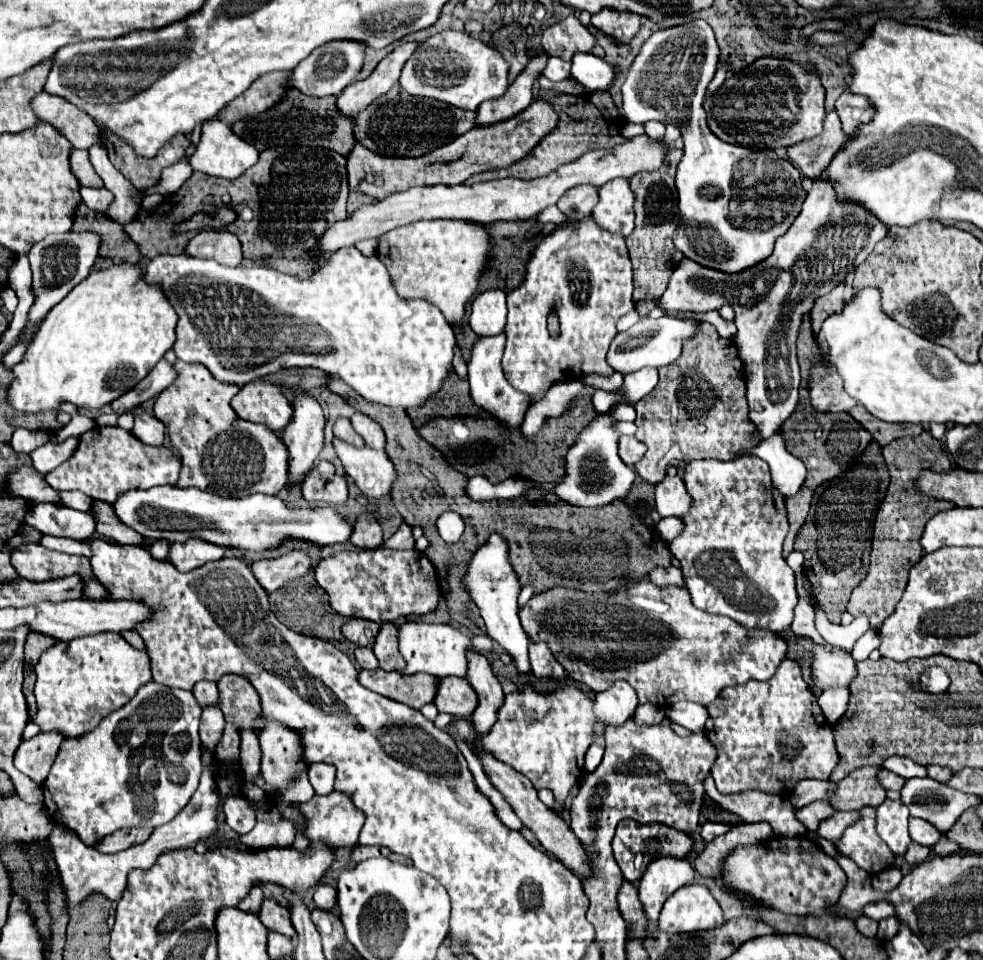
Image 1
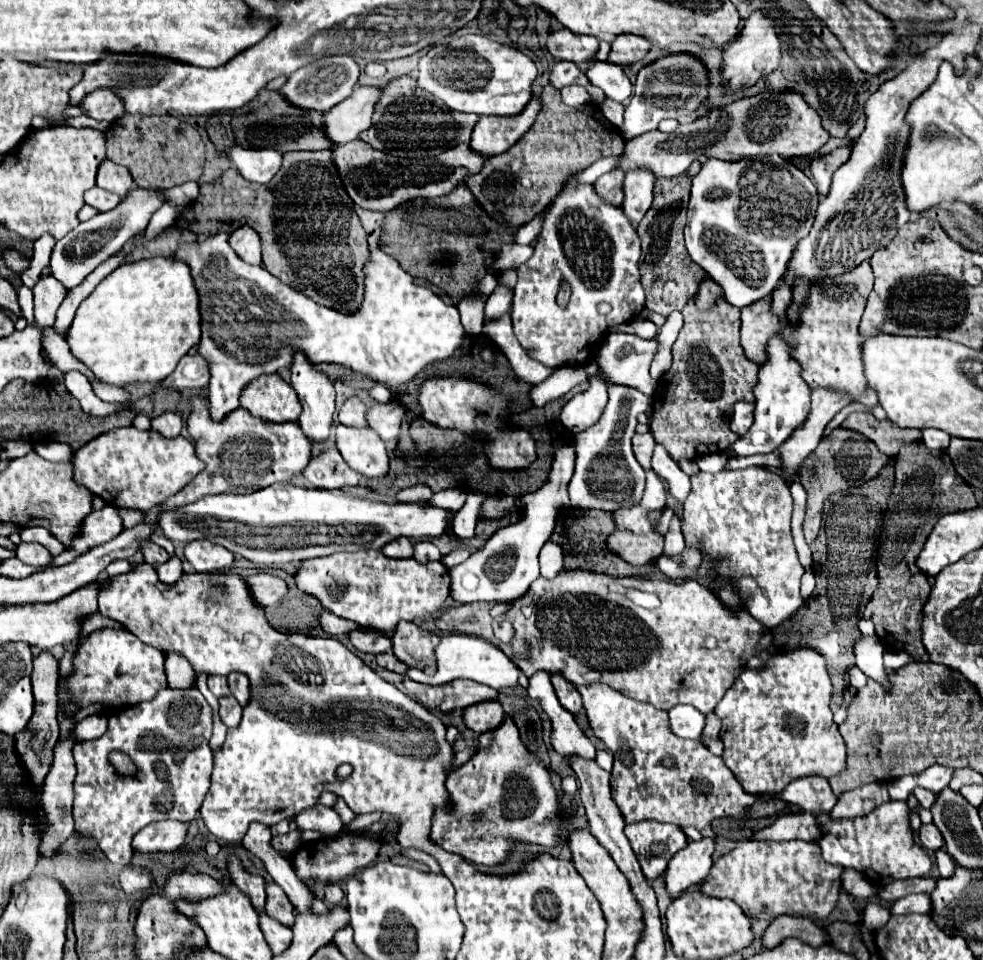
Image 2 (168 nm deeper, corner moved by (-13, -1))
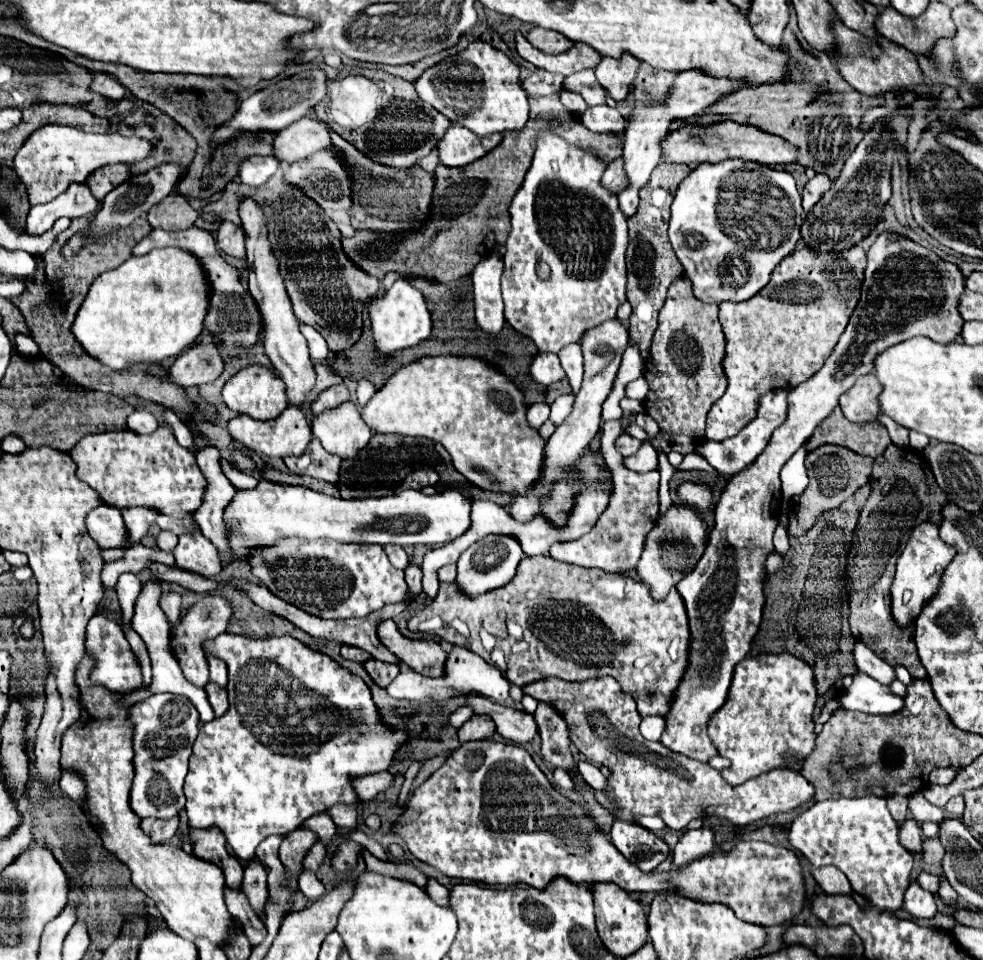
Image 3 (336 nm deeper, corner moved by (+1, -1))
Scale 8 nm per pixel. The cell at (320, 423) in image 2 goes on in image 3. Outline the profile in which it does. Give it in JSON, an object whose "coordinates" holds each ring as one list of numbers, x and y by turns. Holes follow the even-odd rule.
{"coordinates":[[242,198,240,200,238,214,240,214,240,220,242,220,242,228,246,232,248,292,256,300,262,322,264,322,262,336,264,336,266,356,270,358,272,366,278,370,280,378,284,380,290,404,302,406,304,400,308,398,314,382,316,382,316,374,314,374,312,360,308,356,308,344,306,344,306,340,300,332,300,322,296,320,296,316,292,312,292,304,290,304,290,298,288,298,288,292,286,292,286,286,284,286,284,278,280,276,278,260,276,260,272,244,268,240,268,220,264,216,262,206,252,198]]}

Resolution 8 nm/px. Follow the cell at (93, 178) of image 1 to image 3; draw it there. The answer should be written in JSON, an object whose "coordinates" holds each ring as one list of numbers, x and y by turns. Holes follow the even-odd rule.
{"coordinates":[[108,164,108,166,98,168,96,172,92,172,92,176,88,176,86,184,90,186,92,196,96,200,102,200,110,190,120,186,130,176,132,176,130,164]]}

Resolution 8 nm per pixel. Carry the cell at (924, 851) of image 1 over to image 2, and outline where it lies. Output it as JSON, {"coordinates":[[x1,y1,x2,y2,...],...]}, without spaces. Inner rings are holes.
{"coordinates":[[940,848,940,850,934,850,934,858,936,858,936,864,938,864,938,870,942,876,950,876,950,872,954,870,954,860]]}

